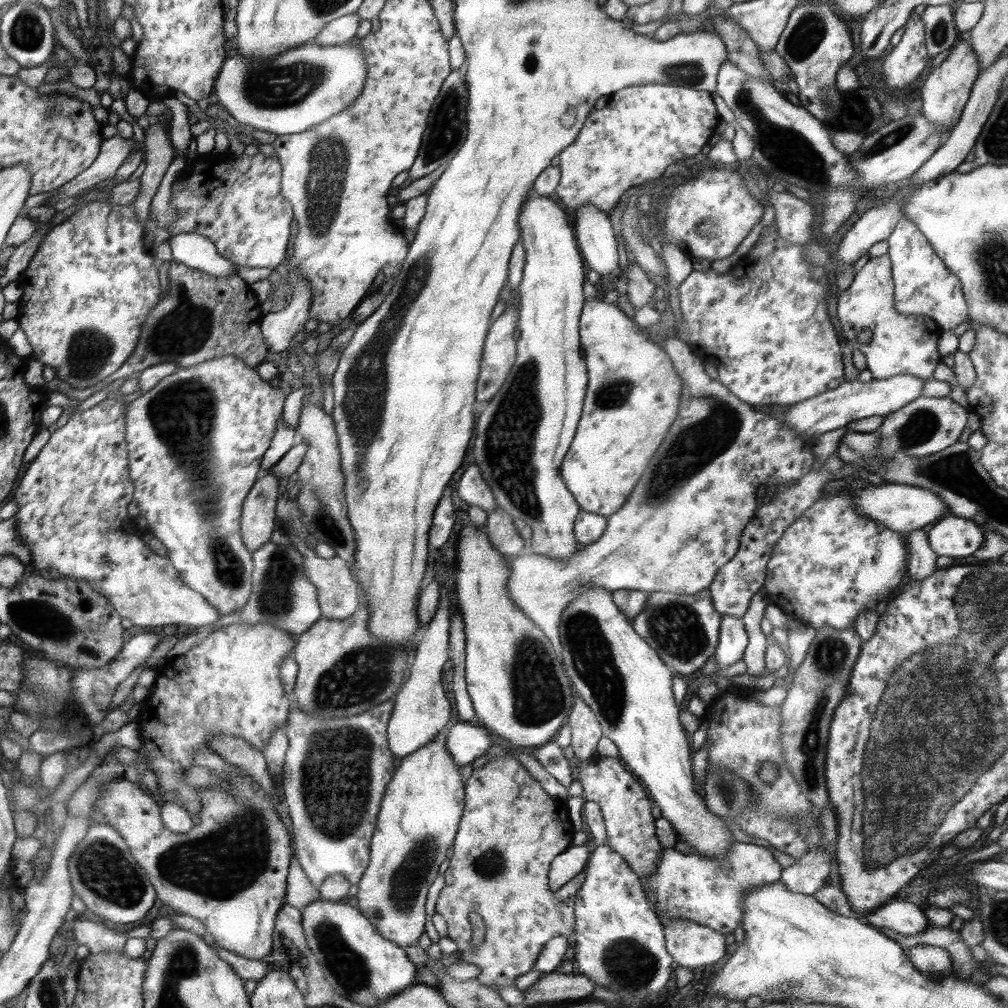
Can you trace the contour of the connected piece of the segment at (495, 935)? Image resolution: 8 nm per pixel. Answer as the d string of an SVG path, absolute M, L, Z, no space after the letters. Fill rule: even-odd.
M509 755L493 757L488 763L482 767L473 769L472 775L465 783L465 795L464 795L464 811L462 811L462 817L460 817L460 823L458 823L458 831L456 831L455 840L452 844L452 858L450 858L450 866L446 870L444 878L444 887L440 890L440 896L438 896L438 902L436 902L436 913L442 915L447 922L448 926L448 938L451 938L457 944L458 952L465 955L465 959L474 961L479 967L479 976L477 982L483 986L494 987L508 987L513 986L514 980L517 976L529 972L534 967L534 962L538 959L538 955L542 950L543 944L546 944L550 938L554 936L564 936L564 938L570 938L575 932L575 915L574 915L574 902L576 892L580 889L580 886L586 880L586 872L581 871L572 878L567 884L562 885L556 892L552 889L548 890L548 868L550 868L550 862L553 862L554 858L567 850L573 845L573 830L570 819L567 818L567 811L564 808L564 803L548 795L546 791L540 786L540 783L522 766L522 763L515 758L510 758ZM475 912L482 917L482 922L486 927L484 942L478 947L478 953L474 957L471 957L473 952L471 946L472 941L472 926L470 925L469 914Z

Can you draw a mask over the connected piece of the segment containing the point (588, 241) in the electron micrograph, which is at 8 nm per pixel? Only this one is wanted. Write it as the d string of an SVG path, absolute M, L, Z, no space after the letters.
M586 204L576 208L575 220L576 242L584 262L614 288L620 277L618 237L614 235L608 213Z

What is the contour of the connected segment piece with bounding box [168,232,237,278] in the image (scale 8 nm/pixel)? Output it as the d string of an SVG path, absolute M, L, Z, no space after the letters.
M176 234L168 239L170 243L173 261L180 265L196 268L204 274L226 278L237 274L236 265L218 254L216 246L200 234Z

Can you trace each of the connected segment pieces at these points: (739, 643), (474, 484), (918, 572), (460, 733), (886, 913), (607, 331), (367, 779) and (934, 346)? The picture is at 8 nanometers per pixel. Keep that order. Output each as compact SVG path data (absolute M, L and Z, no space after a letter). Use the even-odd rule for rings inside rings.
M721 616L720 635L715 652L717 670L726 670L728 666L742 660L749 641L745 629L742 619Z
M474 462L469 464L458 482L458 495L470 507L476 506L487 513L499 508L491 488L482 478L480 468Z
M923 529L910 531L907 548L908 560L905 568L907 576L911 581L924 580L928 575L936 572L936 554L930 547L926 532Z
M458 721L446 735L444 748L456 766L471 764L476 758L484 756L493 745L491 731L484 725L476 726L470 722Z
M889 900L874 912L863 916L866 916L868 924L872 927L890 928L890 930L904 936L920 934L928 926L931 926L923 910L906 900L902 900L902 902Z
M600 295L584 301L580 311L579 334L588 383L581 420L562 459L560 474L581 510L609 517L624 505L638 482L638 476L644 472L658 444L668 433L678 413L683 387L666 351L650 340L649 334L641 330L615 303L602 301Z
M388 700L362 714L320 720L304 714L300 708L290 708L288 722L282 729L289 740L284 755L282 792L292 819L290 836L294 852L314 888L319 889L324 880L334 874L344 876L350 885L358 885L366 871L380 803L398 764L398 759L388 748L387 728L393 706L393 701Z
M888 254L870 258L861 270L856 271L848 290L838 295L836 310L842 334L848 344L860 350L866 357L866 369L874 379L884 380L894 376L908 375L928 380L933 377L938 362L938 336L941 329L930 320L930 328L922 326L920 318L900 314L894 307L894 282L892 262ZM870 330L872 338L867 344L858 341L858 332Z

